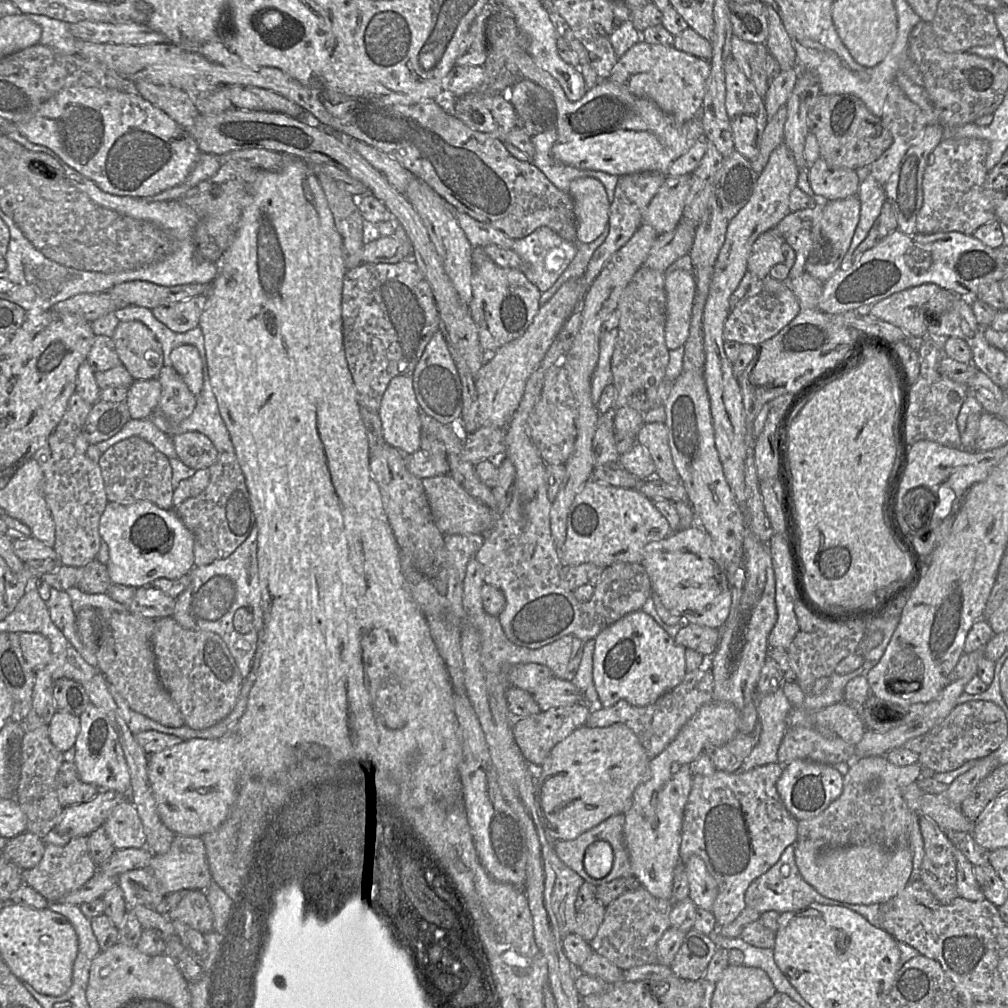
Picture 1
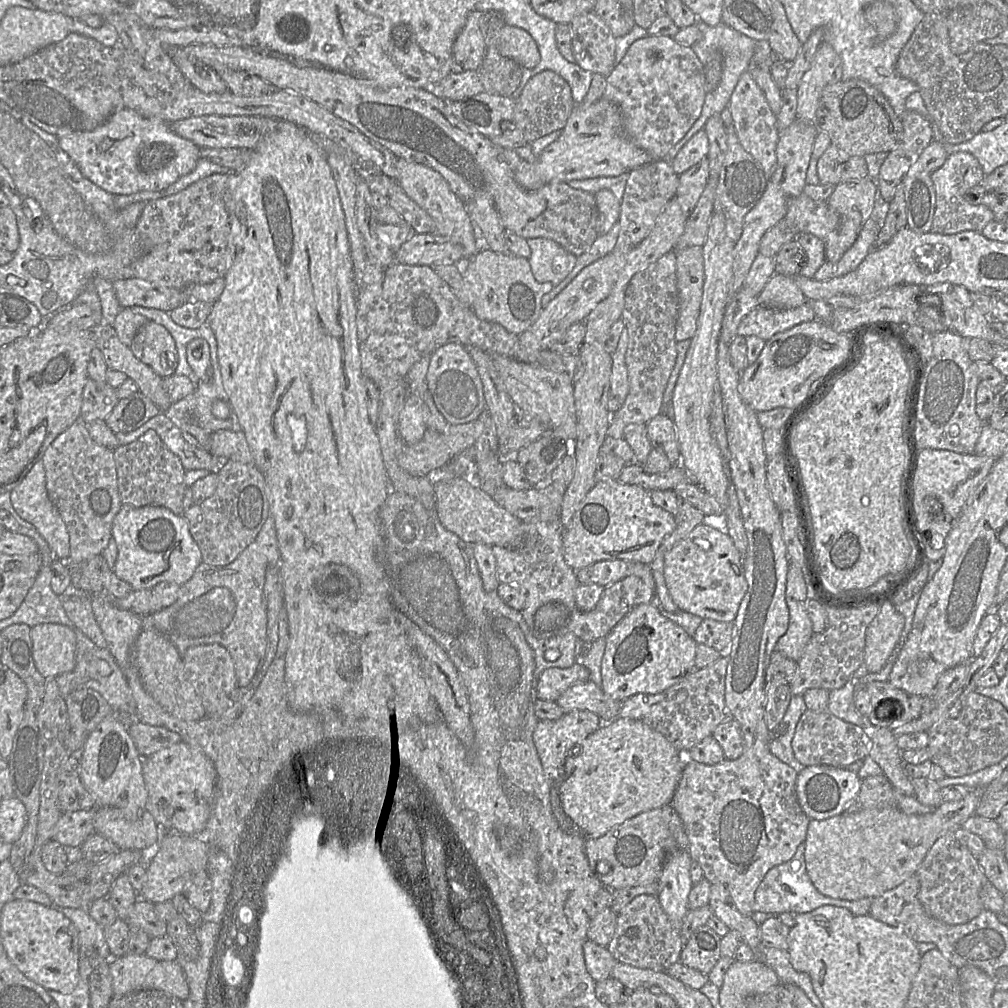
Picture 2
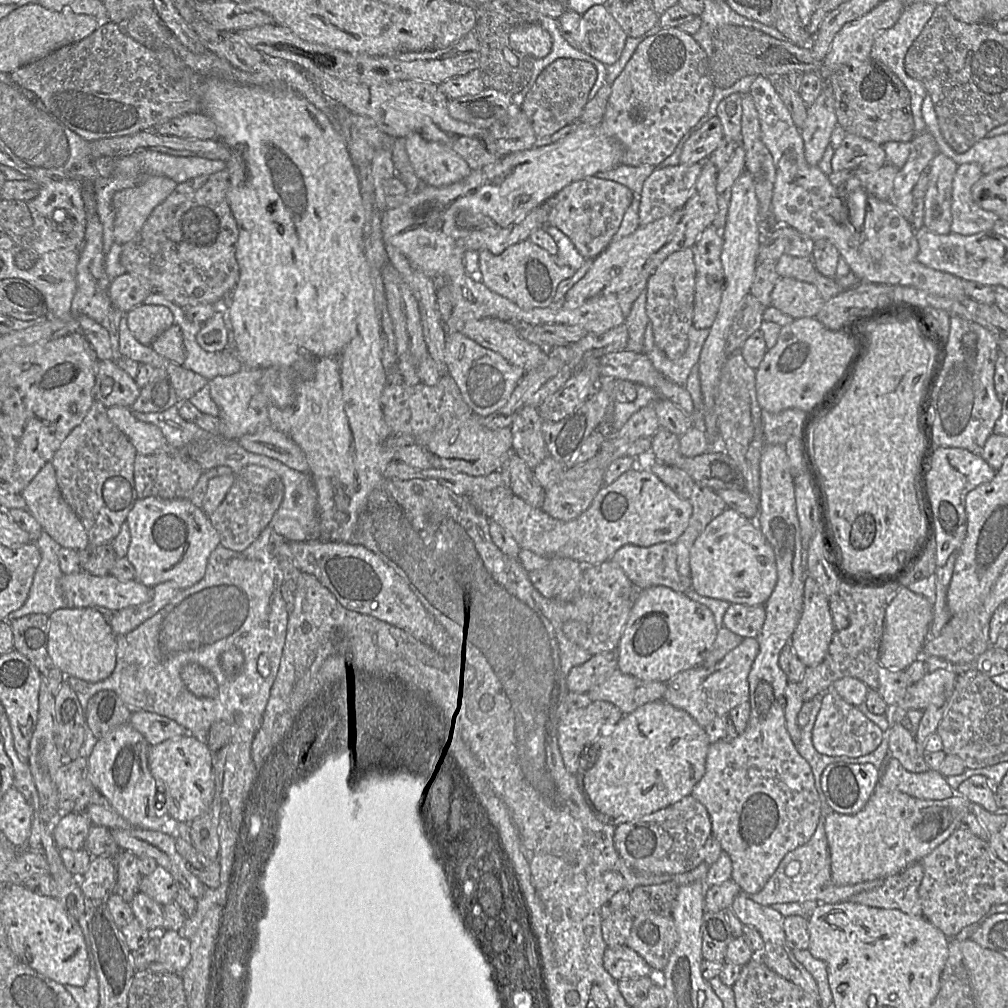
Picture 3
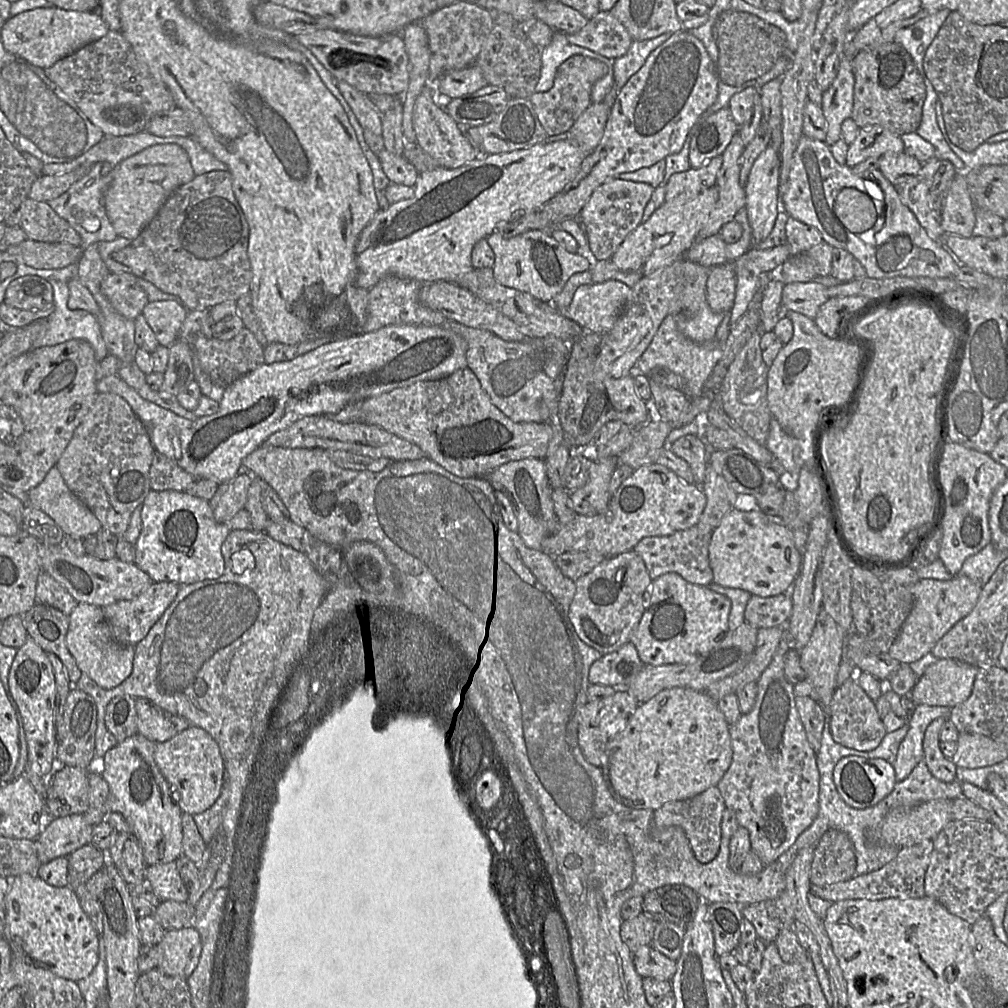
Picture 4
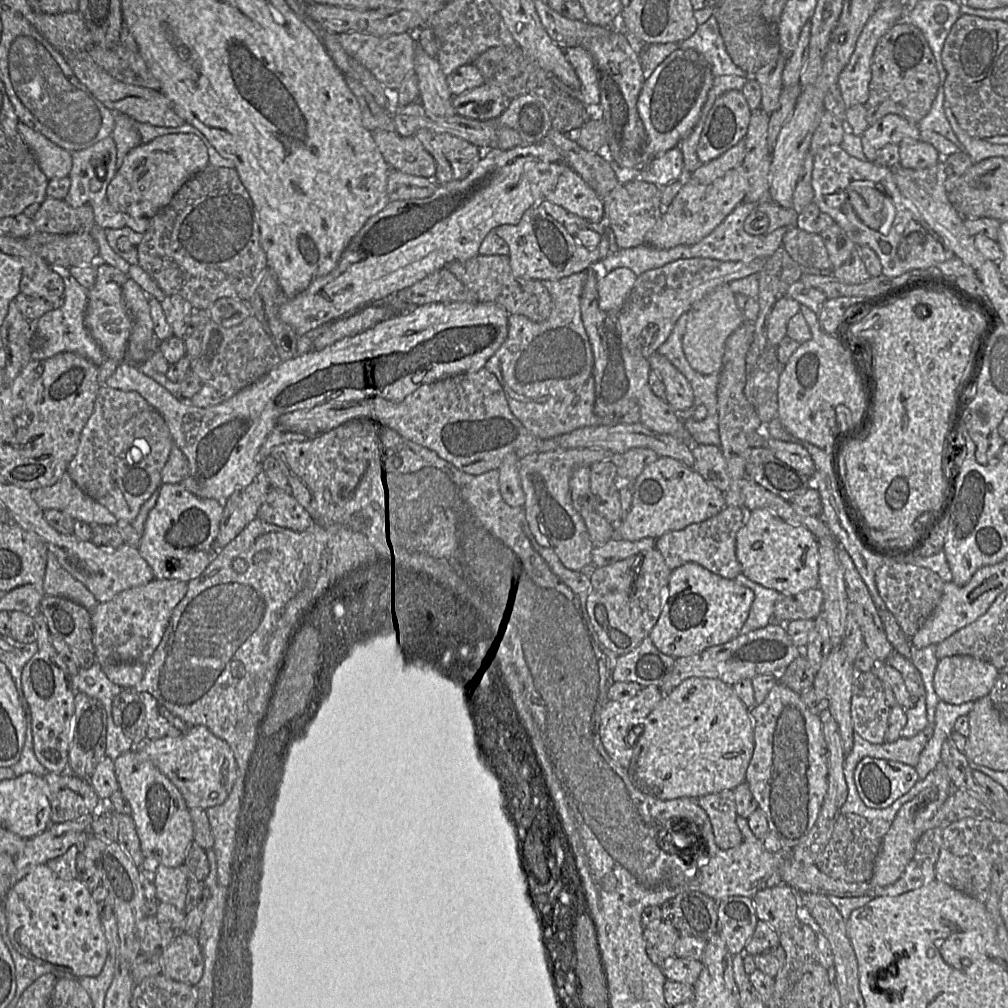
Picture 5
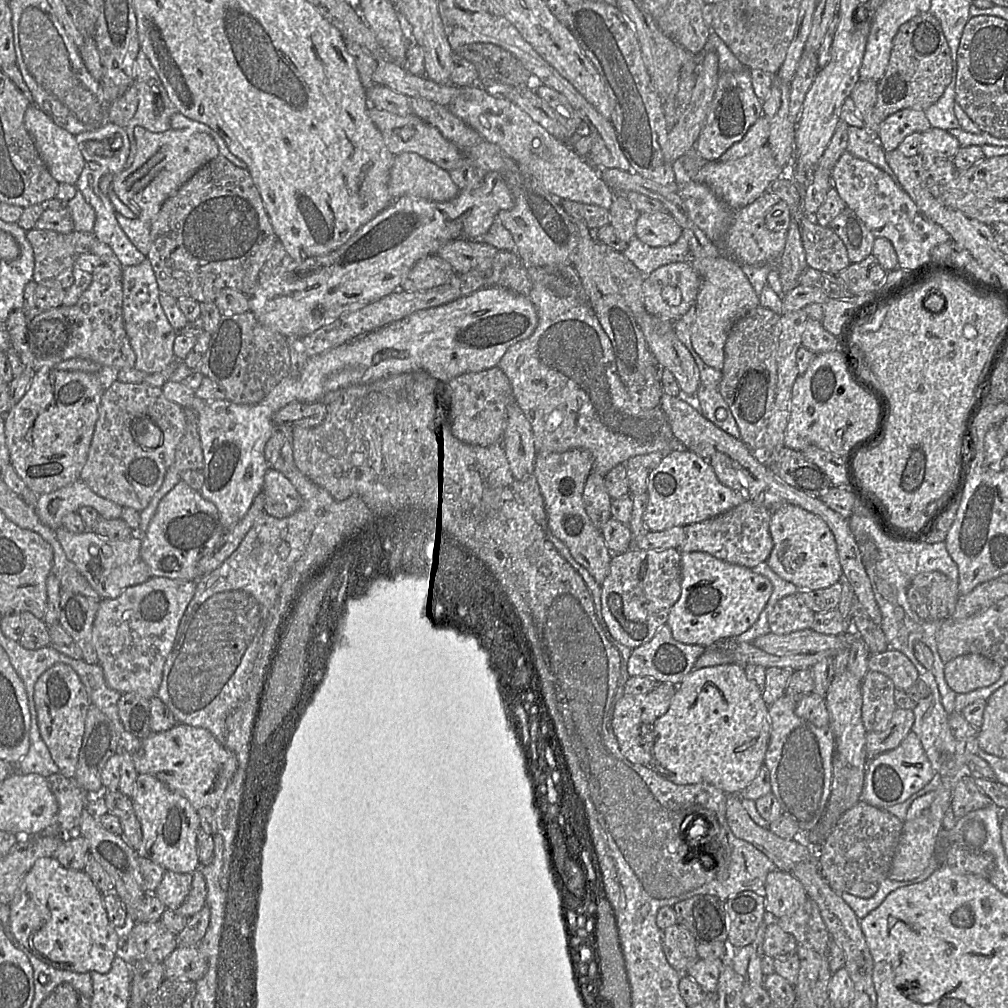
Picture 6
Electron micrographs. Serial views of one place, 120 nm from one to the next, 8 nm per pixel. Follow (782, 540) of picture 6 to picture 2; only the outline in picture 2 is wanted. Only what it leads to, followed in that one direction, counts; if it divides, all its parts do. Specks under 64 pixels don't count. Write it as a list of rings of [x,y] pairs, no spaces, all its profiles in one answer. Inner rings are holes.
[[[724,515],[706,516],[703,523],[665,554],[663,577],[678,610],[703,620],[733,622],[747,591],[744,556],[726,532]]]

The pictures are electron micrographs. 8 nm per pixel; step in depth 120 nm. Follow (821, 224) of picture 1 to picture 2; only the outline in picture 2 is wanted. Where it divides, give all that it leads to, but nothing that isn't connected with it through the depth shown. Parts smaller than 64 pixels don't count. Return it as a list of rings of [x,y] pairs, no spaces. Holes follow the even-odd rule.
[[[868,177],[858,181],[847,181],[836,186],[826,201],[827,205],[840,215],[842,223],[838,231],[829,234],[825,241],[826,261],[837,264],[842,256],[852,247],[864,224],[872,214],[878,195],[876,180]]]

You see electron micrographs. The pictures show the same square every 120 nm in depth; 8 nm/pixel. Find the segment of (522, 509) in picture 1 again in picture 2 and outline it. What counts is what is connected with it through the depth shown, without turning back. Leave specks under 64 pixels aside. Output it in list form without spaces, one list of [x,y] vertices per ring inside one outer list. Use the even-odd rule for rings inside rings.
[[[559,519],[553,521],[522,521],[522,544],[516,546],[493,545],[492,551],[496,558],[496,572],[499,584],[513,584],[519,586],[526,593],[526,603],[520,610],[522,615],[521,628],[524,633],[531,634],[538,640],[573,633],[584,645],[605,638],[621,619],[640,604],[653,602],[654,591],[641,578],[627,576],[605,587],[596,606],[590,611],[581,611],[576,606],[575,591],[579,585],[576,570],[568,566],[563,557],[562,534],[564,529]]]

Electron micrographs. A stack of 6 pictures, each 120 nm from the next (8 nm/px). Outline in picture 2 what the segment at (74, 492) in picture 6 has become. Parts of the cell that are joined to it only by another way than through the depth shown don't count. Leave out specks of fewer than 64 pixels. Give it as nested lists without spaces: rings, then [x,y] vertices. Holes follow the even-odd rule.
[[[41,460],[37,461],[22,482],[10,492],[10,500],[16,513],[32,524],[48,543],[52,553],[58,560],[67,560],[70,542],[67,527],[46,489],[45,469]]]

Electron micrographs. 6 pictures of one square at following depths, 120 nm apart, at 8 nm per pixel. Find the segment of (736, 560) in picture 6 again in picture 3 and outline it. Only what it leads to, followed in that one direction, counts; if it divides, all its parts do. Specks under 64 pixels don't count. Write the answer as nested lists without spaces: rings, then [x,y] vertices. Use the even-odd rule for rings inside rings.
[[[665,542],[650,547],[640,547],[632,544],[625,545],[609,560],[618,564],[638,589],[645,590],[655,586],[665,586],[693,596],[690,567],[688,573],[681,571],[677,562],[675,542]]]

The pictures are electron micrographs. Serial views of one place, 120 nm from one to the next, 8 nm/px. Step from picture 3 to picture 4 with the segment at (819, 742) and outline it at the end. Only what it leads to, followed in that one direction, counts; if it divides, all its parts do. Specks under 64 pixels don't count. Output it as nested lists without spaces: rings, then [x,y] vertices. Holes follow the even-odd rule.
[[[855,677],[849,678],[836,689],[829,707],[824,707],[824,710],[828,716],[832,739],[847,748],[859,751],[874,750],[887,734],[874,701],[859,686]]]

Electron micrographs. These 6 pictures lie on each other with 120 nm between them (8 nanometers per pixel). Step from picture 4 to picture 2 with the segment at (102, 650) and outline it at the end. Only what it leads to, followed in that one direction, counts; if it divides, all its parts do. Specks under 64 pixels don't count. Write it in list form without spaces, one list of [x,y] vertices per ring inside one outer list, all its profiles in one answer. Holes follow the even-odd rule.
[[[55,623],[31,628],[33,660],[47,679],[73,671],[75,667],[76,631],[72,626]]]

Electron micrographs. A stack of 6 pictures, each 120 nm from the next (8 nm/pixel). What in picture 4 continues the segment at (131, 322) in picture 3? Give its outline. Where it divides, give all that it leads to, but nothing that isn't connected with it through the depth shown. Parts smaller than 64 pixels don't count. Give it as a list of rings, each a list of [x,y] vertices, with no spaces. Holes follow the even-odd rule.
[[[174,300],[148,302],[141,316],[153,330],[160,346],[170,347],[181,336],[188,309]]]

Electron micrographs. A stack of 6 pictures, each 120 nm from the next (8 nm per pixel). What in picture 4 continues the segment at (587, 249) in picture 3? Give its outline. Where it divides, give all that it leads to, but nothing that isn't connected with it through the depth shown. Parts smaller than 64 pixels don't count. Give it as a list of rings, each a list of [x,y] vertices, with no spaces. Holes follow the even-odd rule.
[[[616,178],[610,179],[594,190],[577,219],[597,260],[610,259],[624,239],[643,222],[644,209],[654,190],[655,188],[647,183]]]

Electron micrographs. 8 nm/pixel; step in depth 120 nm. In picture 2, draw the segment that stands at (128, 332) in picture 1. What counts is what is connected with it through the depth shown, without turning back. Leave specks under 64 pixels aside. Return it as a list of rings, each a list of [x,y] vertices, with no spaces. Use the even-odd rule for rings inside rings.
[[[147,321],[129,345],[140,361],[162,378],[175,374],[178,353],[175,341],[168,330],[153,321]]]

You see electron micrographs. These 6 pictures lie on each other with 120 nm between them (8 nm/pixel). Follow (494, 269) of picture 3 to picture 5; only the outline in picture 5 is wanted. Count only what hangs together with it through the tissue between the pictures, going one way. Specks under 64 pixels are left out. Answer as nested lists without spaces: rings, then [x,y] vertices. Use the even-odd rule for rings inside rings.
[[[539,204],[526,210],[517,224],[504,224],[493,231],[509,246],[508,256],[514,275],[538,281],[558,280],[587,270],[618,249],[614,235],[606,225],[602,227],[600,244],[594,249],[584,247]]]

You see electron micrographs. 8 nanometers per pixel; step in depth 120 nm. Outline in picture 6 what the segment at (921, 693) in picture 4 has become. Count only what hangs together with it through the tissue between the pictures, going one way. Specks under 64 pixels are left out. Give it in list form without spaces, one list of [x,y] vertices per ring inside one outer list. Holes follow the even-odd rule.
[[[964,654],[945,663],[944,677],[956,694],[965,694],[995,683],[1002,667],[979,654]]]

